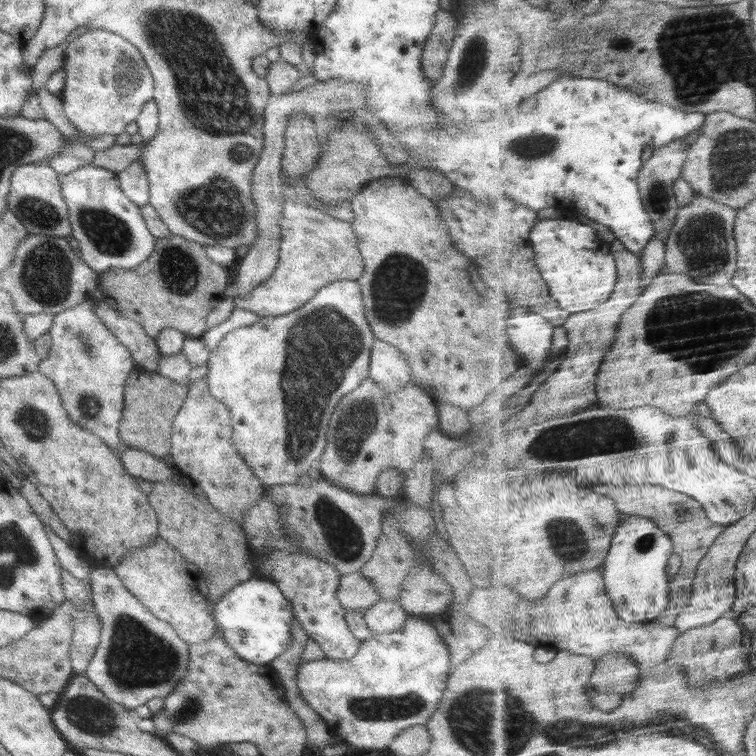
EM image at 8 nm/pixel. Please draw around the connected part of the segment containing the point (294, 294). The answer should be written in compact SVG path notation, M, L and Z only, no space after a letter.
M283 198L280 254L276 270L250 292L235 298L235 306L258 316L280 316L306 304L325 284L337 280L357 281L364 270L352 223L331 217L322 209Z

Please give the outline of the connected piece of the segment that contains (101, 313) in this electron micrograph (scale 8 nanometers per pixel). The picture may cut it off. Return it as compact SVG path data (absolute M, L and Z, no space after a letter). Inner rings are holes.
M103 300L93 306L93 311L102 324L105 324L110 332L128 348L135 364L156 374L157 364L162 354L155 339L148 336L136 321L121 315L118 310Z

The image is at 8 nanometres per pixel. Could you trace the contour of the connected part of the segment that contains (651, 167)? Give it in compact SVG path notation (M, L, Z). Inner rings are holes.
M679 138L672 144L663 146L660 150L656 150L654 158L648 164L645 164L646 167L640 173L640 192L642 193L644 204L652 217L652 222L655 224L657 233L673 228L677 223L682 206L675 193L675 181L683 176L691 146L684 143L684 138Z

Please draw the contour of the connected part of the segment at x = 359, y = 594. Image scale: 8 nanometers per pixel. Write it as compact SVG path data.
M360 572L342 574L337 590L337 599L345 610L363 612L375 602L381 600L375 586Z

